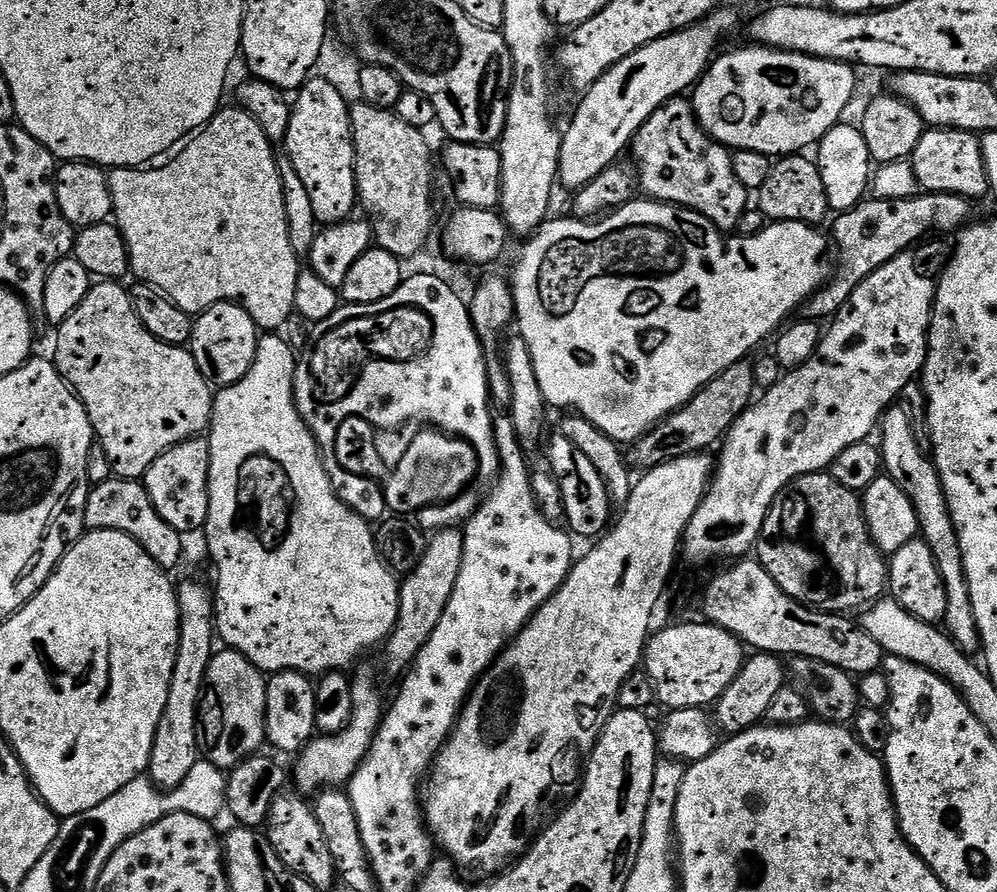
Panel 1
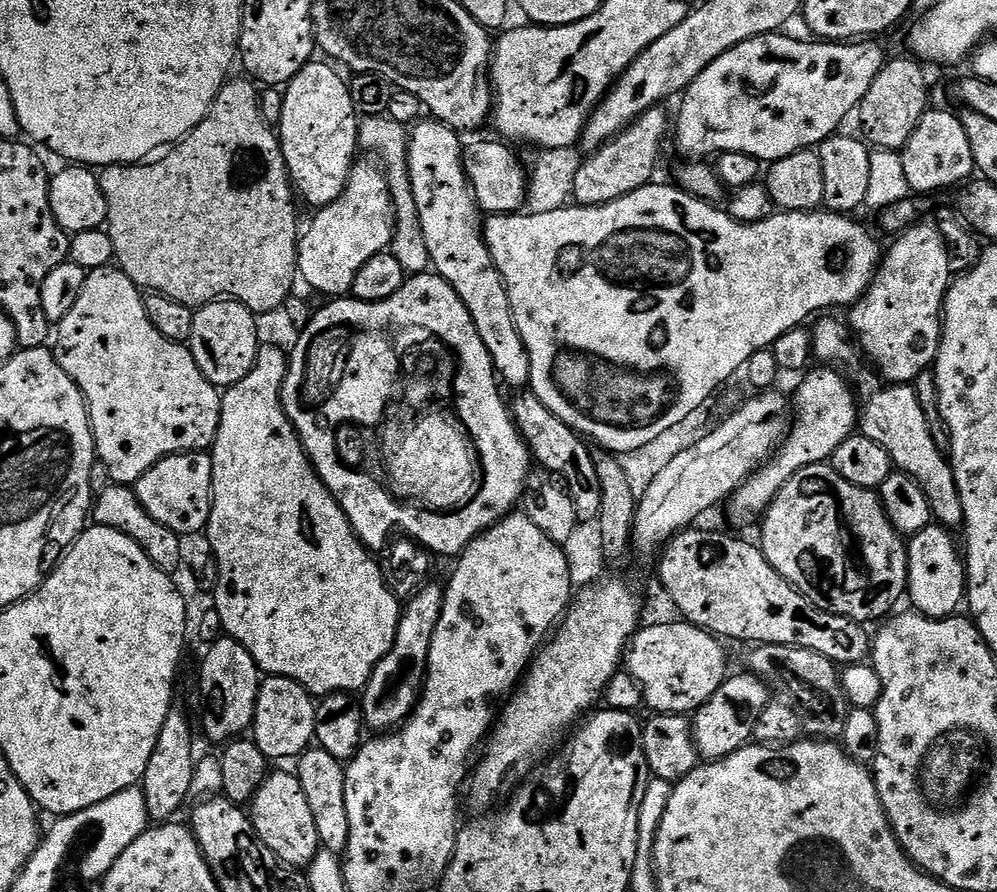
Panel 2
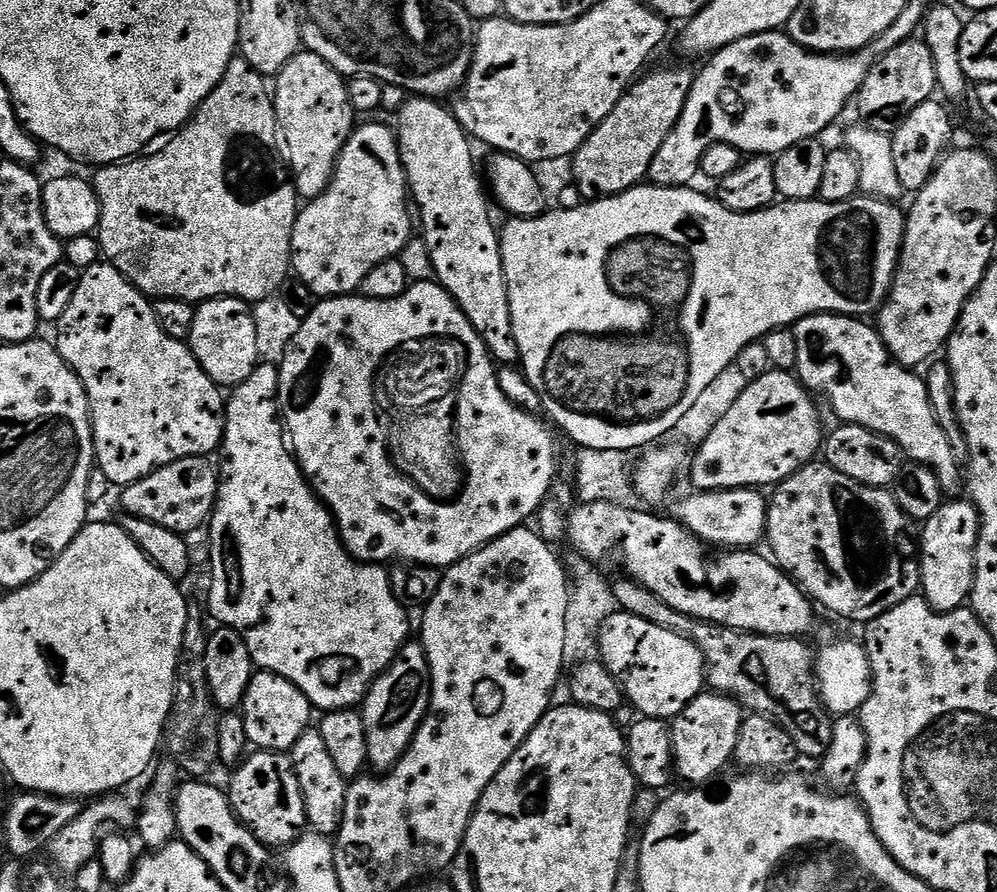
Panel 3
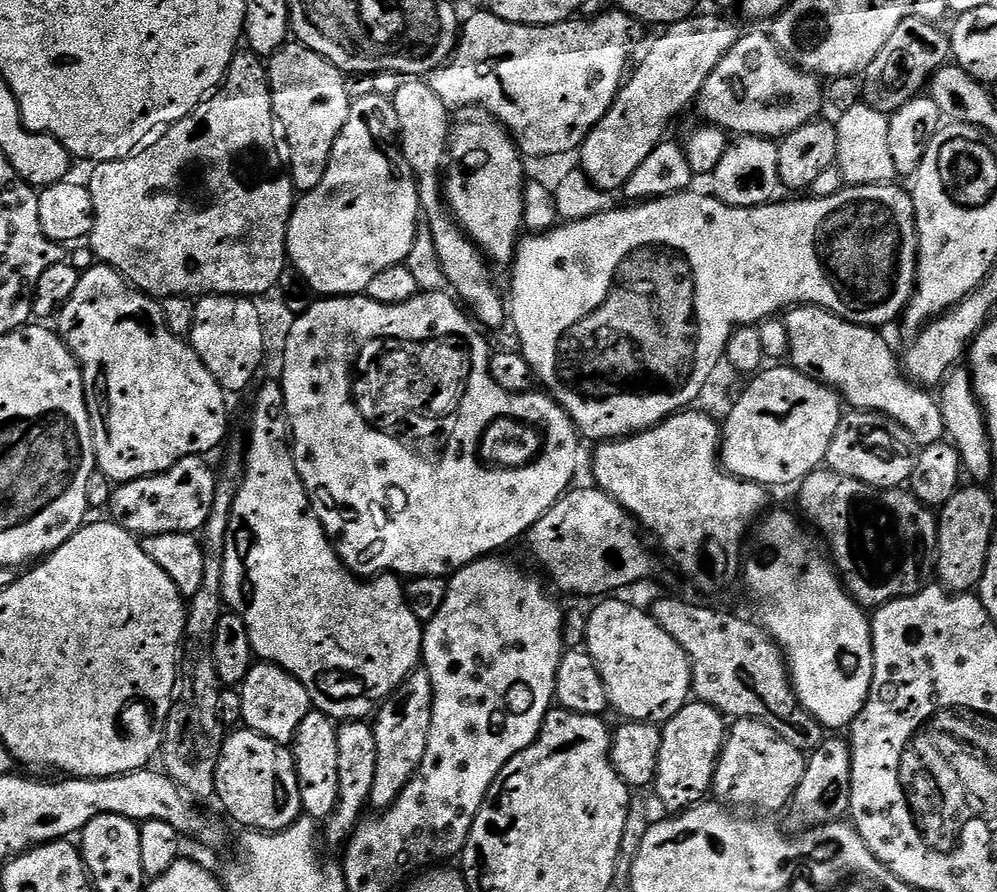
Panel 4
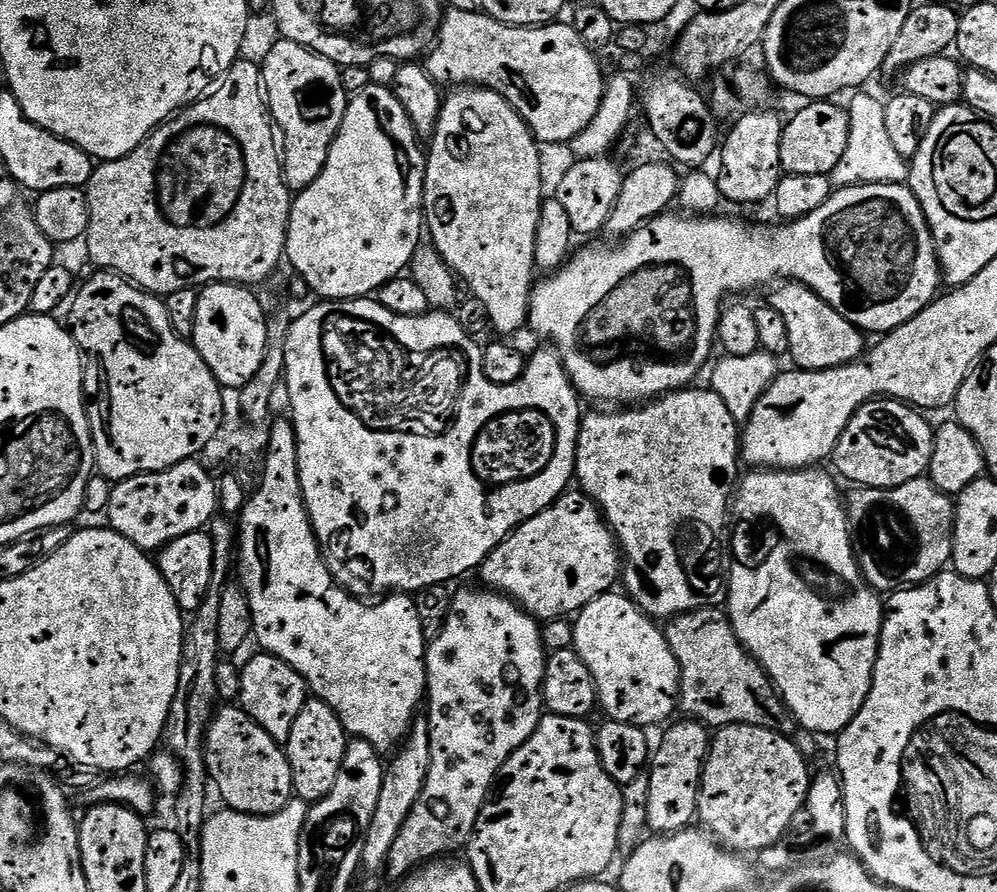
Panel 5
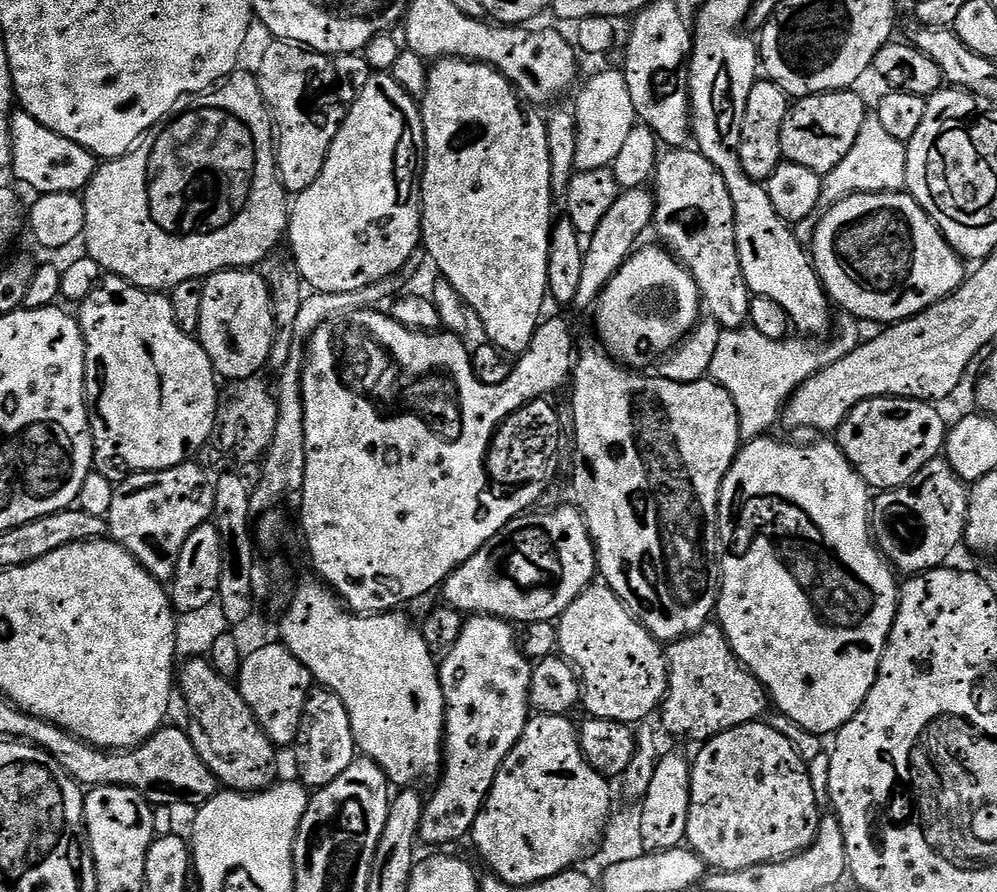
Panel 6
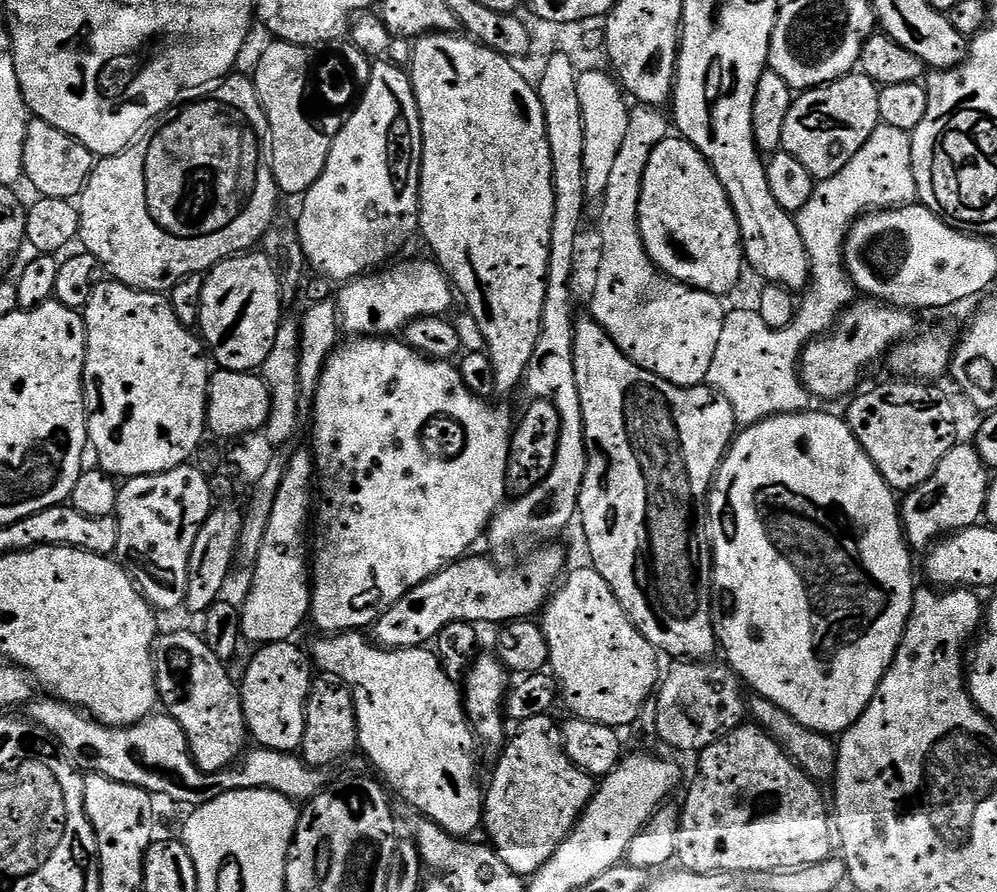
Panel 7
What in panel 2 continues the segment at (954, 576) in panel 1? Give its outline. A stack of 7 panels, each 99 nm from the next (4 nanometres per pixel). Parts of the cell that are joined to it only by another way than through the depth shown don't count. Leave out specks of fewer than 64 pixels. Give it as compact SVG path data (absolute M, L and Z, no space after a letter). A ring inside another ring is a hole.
M871 371L864 372L860 376L860 392L858 388L858 428L863 436L870 438L870 442L878 442L890 454L892 467L897 472L905 472L926 494L926 502L930 504L932 518L935 523L949 530L956 530L964 523L962 514L962 498L958 498L958 484L954 482L954 470L949 457L938 445L937 437L930 434L930 426L926 426L926 414L922 410L922 402L918 402L918 394L912 384L881 383L879 379L872 380Z

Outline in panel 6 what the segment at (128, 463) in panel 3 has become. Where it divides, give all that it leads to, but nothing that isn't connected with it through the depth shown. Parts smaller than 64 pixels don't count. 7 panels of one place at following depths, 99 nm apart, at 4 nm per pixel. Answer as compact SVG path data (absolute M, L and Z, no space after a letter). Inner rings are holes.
M111 274L103 277L105 280L89 294L84 300L84 305L78 311L80 333L84 336L84 394L88 401L88 425L92 427L92 444L94 446L95 471L101 472L108 480L119 482L128 476L139 472L161 472L179 464L187 464L193 459L195 452L204 448L204 443L213 436L218 428L218 413L222 408L220 392L216 389L218 377L216 367L210 362L206 350L200 345L196 336L187 336L174 322L174 310L171 299L167 295L151 291L147 288L136 288L121 276Z

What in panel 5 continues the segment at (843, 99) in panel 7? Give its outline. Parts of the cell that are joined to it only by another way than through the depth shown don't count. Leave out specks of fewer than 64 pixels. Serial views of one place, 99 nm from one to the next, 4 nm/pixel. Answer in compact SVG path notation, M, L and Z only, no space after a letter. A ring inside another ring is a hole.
M808 102L803 105L801 112L796 112L784 125L782 134L782 146L780 147L780 167L787 174L822 174L828 176L834 166L842 158L846 150L846 138L850 138L850 122L848 113L843 107L840 108L836 102Z

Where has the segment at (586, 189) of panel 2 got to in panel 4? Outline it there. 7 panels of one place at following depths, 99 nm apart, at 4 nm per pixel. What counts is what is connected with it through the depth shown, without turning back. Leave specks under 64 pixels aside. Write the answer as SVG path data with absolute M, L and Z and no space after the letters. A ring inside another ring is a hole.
M693 14L676 24L667 25L664 32L648 48L648 53L640 60L640 65L625 79L620 86L620 93L614 98L610 110L590 130L588 137L580 145L581 164L585 175L592 180L594 186L603 192L611 194L619 193L634 178L634 170L654 154L654 150L665 143L668 127L687 110L688 107L697 103L702 86L706 86L706 78L714 74L714 66L722 62L726 53L740 41L742 29L732 20L727 20L727 15L700 16Z

